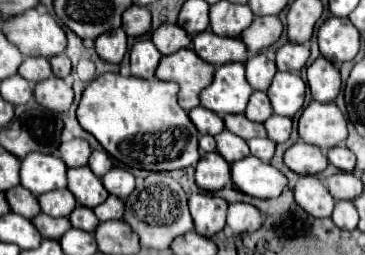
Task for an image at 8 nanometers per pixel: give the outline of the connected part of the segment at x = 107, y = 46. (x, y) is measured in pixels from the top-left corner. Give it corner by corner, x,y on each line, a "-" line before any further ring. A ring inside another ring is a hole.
114,29
96,39
96,53
108,63
120,63
126,55
126,49
126,33
122,29

